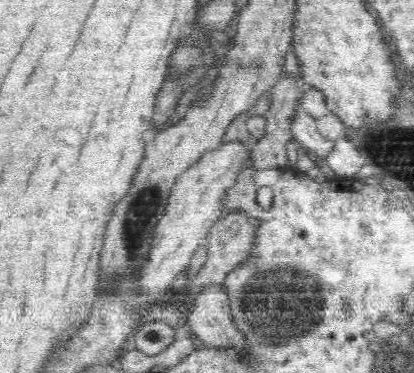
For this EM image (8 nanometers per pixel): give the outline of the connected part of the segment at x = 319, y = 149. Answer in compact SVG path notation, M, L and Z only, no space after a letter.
M300 111L298 115L299 117L293 126L293 136L296 144L308 150L316 161L322 163L328 160L336 148L336 142L319 134L316 118L309 116L304 111Z

